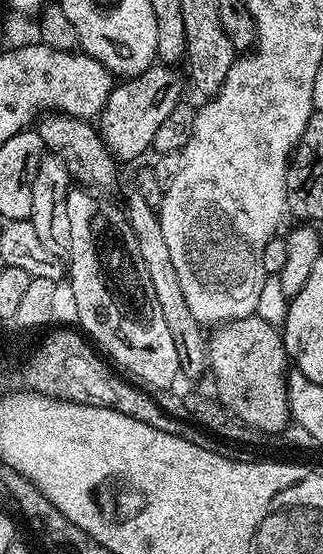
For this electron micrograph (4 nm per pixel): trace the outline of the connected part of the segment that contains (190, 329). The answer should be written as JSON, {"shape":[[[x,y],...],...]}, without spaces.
{"shape":[[[135,188],[123,201],[125,215],[129,218],[131,232],[135,232],[135,240],[139,244],[139,256],[143,256],[143,265],[151,276],[151,284],[155,284],[155,297],[159,300],[159,309],[167,320],[167,328],[175,339],[175,348],[179,352],[181,374],[184,377],[197,378],[207,370],[207,334],[201,323],[191,316],[191,308],[187,308],[187,300],[183,300],[183,290],[179,288],[179,275],[175,272],[175,264],[171,261],[171,251],[167,248],[167,239],[163,237],[161,215],[153,209]]]}

